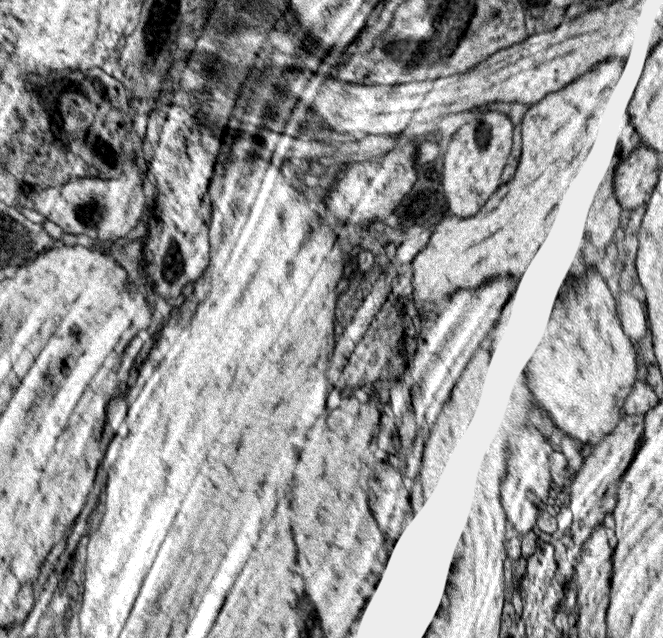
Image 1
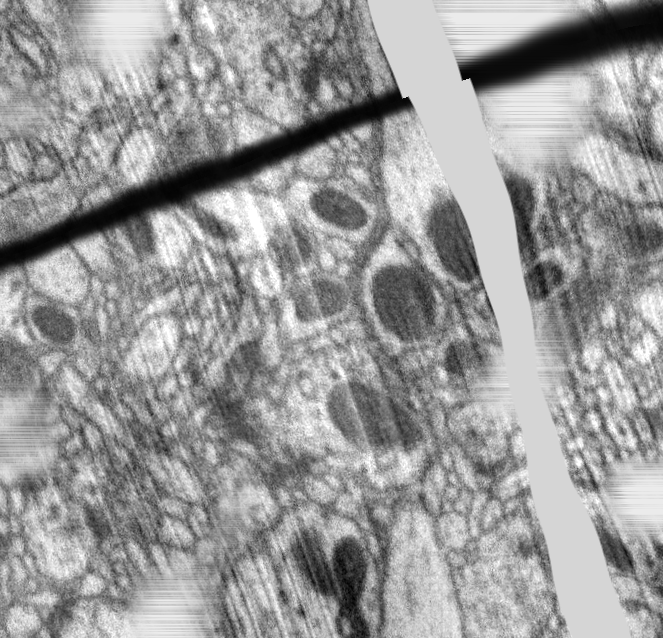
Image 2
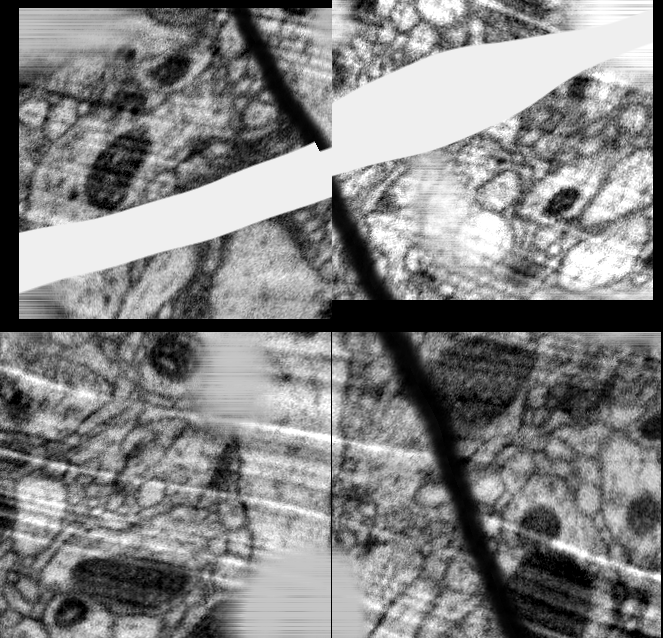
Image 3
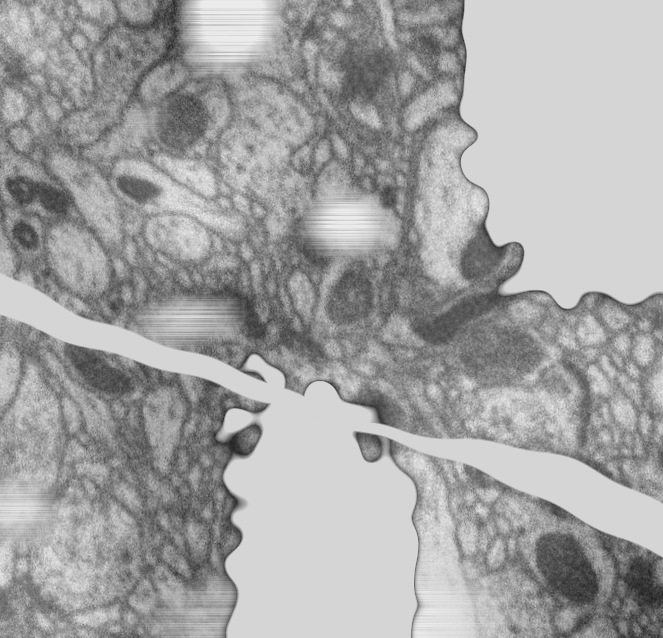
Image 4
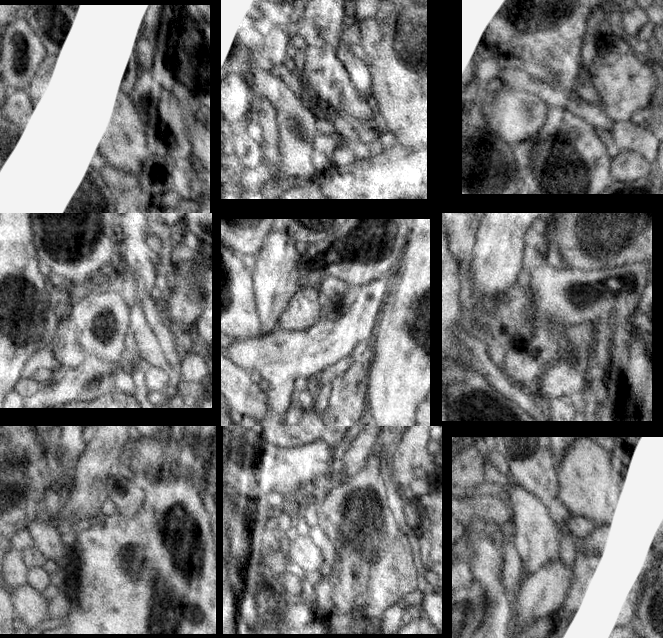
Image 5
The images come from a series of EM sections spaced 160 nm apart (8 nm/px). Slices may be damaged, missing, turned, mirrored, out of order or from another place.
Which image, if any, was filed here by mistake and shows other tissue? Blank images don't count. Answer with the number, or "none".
1

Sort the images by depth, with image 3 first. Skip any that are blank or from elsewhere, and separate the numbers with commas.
3, 4, 2, 5

